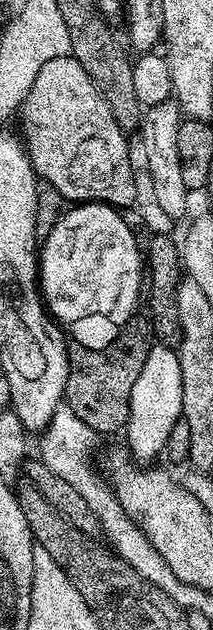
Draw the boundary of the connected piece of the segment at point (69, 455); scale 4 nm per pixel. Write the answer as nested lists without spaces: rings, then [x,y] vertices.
[[[63,401],[56,408],[55,415],[48,427],[42,432],[41,453],[39,459],[57,475],[64,479],[66,483],[77,489],[81,494],[91,511],[95,513],[98,519],[100,532],[105,533],[104,540],[110,547],[118,549],[129,559],[133,561],[133,565],[141,573],[145,573],[147,577],[151,577],[153,581],[157,581],[157,577],[161,577],[163,573],[163,561],[159,559],[159,555],[155,551],[151,551],[147,544],[150,539],[146,533],[133,533],[137,528],[137,524],[123,511],[122,505],[118,501],[118,497],[114,494],[112,486],[108,480],[101,477],[93,465],[91,454],[94,453],[99,441],[99,435],[93,428],[88,427],[83,419],[79,419],[71,409],[68,402]]]

